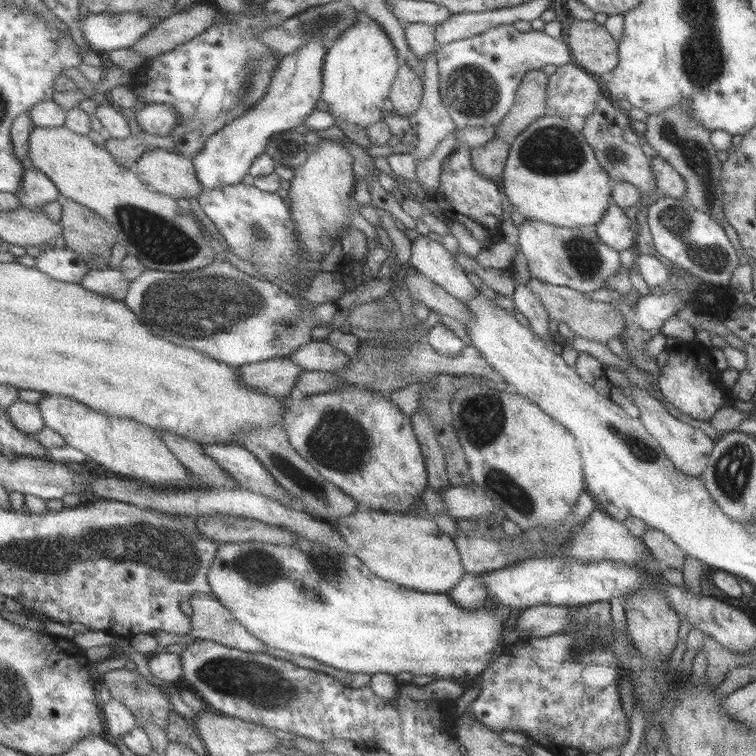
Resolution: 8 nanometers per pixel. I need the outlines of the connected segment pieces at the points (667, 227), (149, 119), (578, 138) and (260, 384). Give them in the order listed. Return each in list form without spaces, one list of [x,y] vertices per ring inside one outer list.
[[[662,197],[653,202],[648,207],[647,218],[658,254],[714,288],[730,288],[732,272],[739,266],[740,258],[725,230],[714,219],[710,219],[705,212],[692,208],[685,198],[670,197]]]
[[[144,104],[137,112],[137,121],[145,132],[168,136],[179,125],[179,112],[171,104]]]
[[[545,114],[513,141],[504,184],[514,209],[526,219],[538,219],[564,228],[578,228],[578,226],[598,225],[603,220],[609,208],[611,190],[608,180],[610,179],[582,130],[576,129],[566,117]]]
[[[276,358],[256,364],[240,366],[241,380],[260,392],[280,396],[289,396],[296,386],[298,377],[308,372],[302,369],[294,359]]]

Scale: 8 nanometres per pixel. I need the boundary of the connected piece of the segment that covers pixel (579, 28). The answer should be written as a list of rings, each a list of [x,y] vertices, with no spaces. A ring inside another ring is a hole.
[[[574,20],[568,32],[574,63],[586,72],[600,76],[619,63],[619,42],[596,21]]]

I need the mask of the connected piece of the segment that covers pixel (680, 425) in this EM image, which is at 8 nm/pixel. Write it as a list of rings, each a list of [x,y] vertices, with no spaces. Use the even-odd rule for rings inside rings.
[[[631,386],[631,396],[640,410],[639,419],[646,430],[664,449],[664,452],[674,464],[675,470],[679,470],[688,476],[695,476],[695,478],[702,477],[704,469],[708,466],[716,439],[706,435],[702,429],[692,427],[674,417],[654,394]]]

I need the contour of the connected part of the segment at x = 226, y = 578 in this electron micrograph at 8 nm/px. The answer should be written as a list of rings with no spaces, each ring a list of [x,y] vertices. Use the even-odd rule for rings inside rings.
[[[241,542],[241,543],[223,543],[218,551],[217,557],[212,565],[209,574],[212,590],[215,595],[236,615],[236,618],[245,624],[252,634],[255,634],[262,642],[270,647],[275,647],[287,651],[290,656],[302,656],[302,658],[314,658],[322,663],[339,668],[345,674],[353,672],[365,672],[369,675],[386,672],[388,674],[402,674],[402,672],[411,672],[416,676],[422,674],[432,675],[437,679],[456,680],[460,684],[469,685],[480,674],[484,674],[490,665],[490,660],[496,652],[498,645],[505,646],[502,640],[504,634],[504,624],[496,617],[494,611],[466,610],[452,598],[449,593],[431,593],[420,592],[413,588],[386,580],[378,576],[369,566],[351,549],[347,554],[338,553],[325,545],[317,546],[310,552],[300,550],[295,545],[272,544],[268,542]]]

